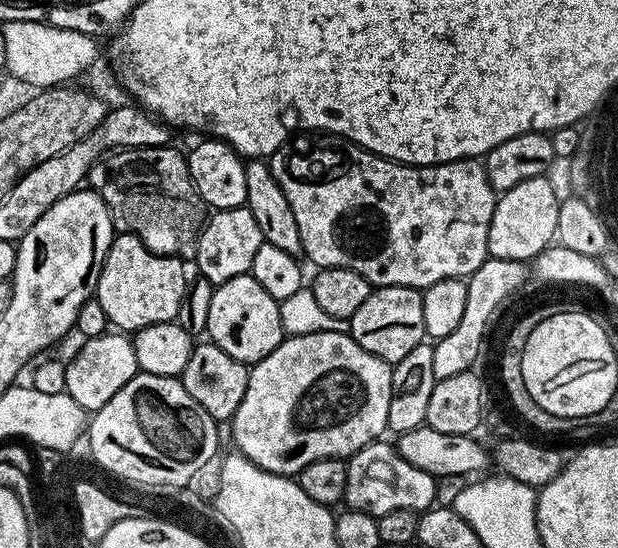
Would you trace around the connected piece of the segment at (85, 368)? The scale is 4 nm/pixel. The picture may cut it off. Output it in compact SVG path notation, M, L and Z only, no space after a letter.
M106 332L88 337L80 352L66 363L66 393L88 413L97 412L105 406L123 385L138 375L134 341L121 332Z

